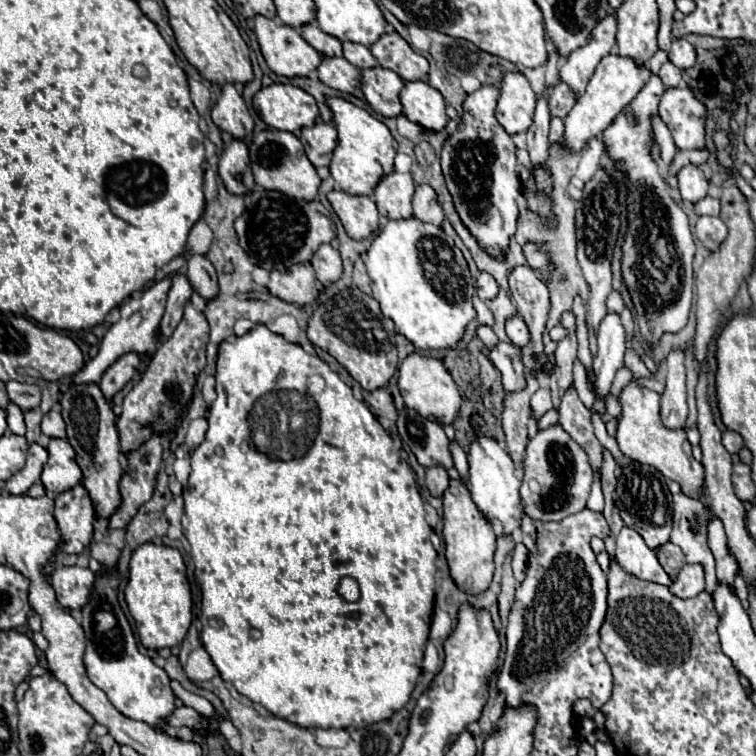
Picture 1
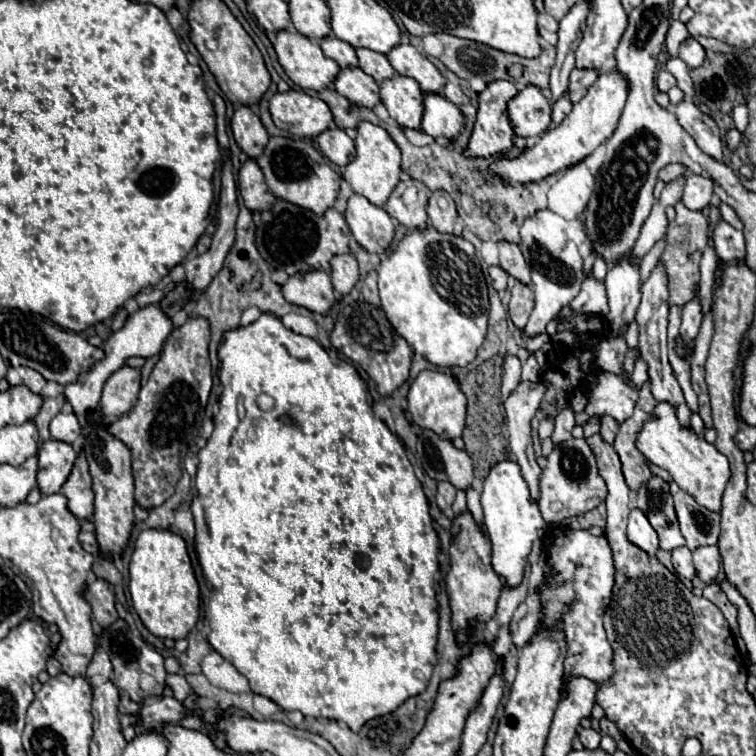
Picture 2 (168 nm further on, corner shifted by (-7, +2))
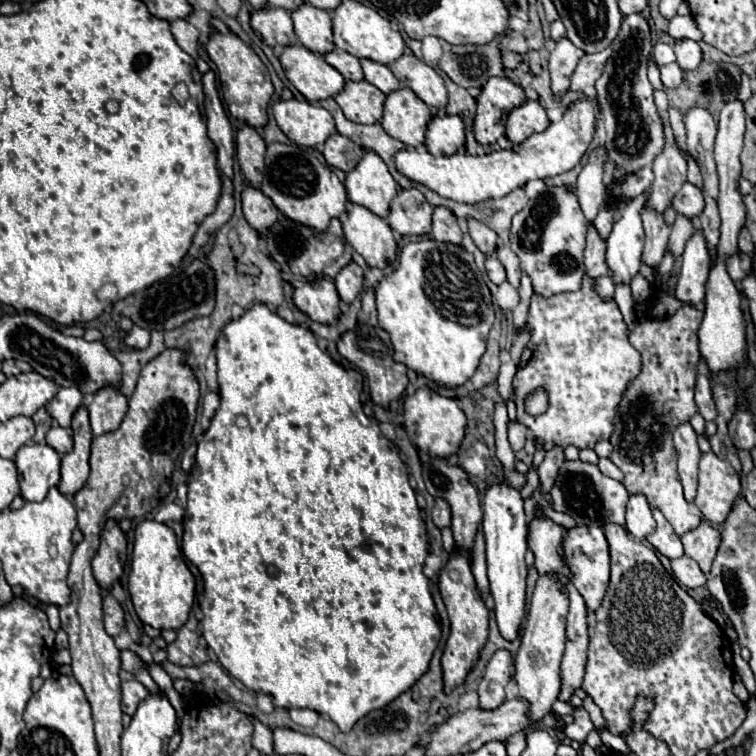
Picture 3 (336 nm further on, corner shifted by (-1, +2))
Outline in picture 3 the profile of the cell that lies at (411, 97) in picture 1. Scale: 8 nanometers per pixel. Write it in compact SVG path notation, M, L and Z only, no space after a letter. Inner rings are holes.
M435 114L431 116L425 130L425 146L433 156L455 154L465 146L463 120L451 114Z

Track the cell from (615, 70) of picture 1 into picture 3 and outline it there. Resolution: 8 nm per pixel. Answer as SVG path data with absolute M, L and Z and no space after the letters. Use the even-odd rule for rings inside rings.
M579 100L565 110L559 122L553 122L545 132L529 136L525 142L515 144L511 150L499 150L483 156L471 154L451 154L451 156L433 156L427 150L407 148L395 156L399 172L407 178L425 184L435 190L439 196L451 198L455 202L479 204L489 198L501 198L513 192L515 188L525 186L529 180L551 178L561 172L575 168L585 156L597 126L597 114L601 112L597 100Z

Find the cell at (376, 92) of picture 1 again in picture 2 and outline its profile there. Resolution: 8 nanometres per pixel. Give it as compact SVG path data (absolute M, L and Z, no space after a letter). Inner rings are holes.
M395 76L381 82L381 102L389 110L389 116L405 130L421 130L421 118L423 118L423 92L419 84L413 78L407 76Z

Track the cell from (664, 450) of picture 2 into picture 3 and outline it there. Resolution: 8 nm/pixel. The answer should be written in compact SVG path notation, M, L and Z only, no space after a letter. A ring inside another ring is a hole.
M713 452L703 454L699 462L699 488L695 496L695 506L701 514L711 522L721 524L739 492L741 478L733 466L727 460L717 458Z

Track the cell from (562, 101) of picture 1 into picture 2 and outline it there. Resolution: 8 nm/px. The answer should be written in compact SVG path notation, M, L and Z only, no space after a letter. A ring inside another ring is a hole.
M573 68L571 78L569 78L569 94L571 94L573 104L577 104L585 96L585 92L597 80L599 74L601 74L601 70L595 70L595 68L583 68L583 70Z

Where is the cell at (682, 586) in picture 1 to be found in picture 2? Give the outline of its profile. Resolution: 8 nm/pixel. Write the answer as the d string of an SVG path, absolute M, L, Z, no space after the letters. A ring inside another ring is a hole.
M699 546L693 550L693 564L697 568L697 576L703 582L715 580L719 568L721 568L721 556L717 546Z

